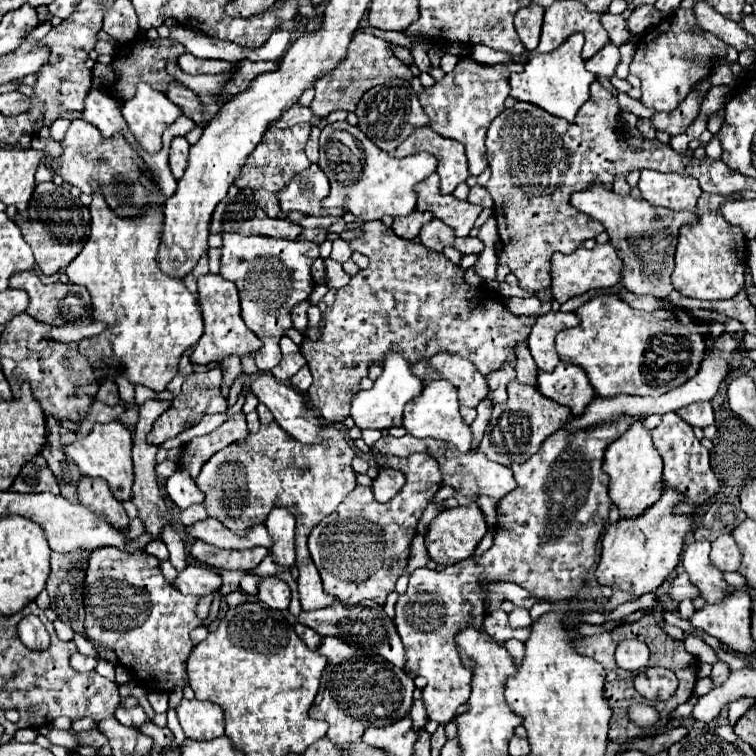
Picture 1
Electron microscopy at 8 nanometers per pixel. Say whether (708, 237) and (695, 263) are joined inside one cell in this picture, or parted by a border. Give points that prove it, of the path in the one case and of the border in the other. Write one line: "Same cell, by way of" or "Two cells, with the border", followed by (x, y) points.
Same cell, by way of (706, 254)

